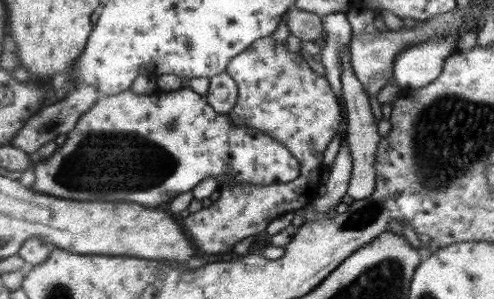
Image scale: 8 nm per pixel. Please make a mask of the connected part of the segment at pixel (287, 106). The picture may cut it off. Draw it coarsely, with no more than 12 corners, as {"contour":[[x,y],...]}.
{"contour":[[259,38],[225,72],[232,125],[274,137],[293,181],[224,184],[190,213],[195,248],[228,252],[312,203],[344,122],[327,78]]}

